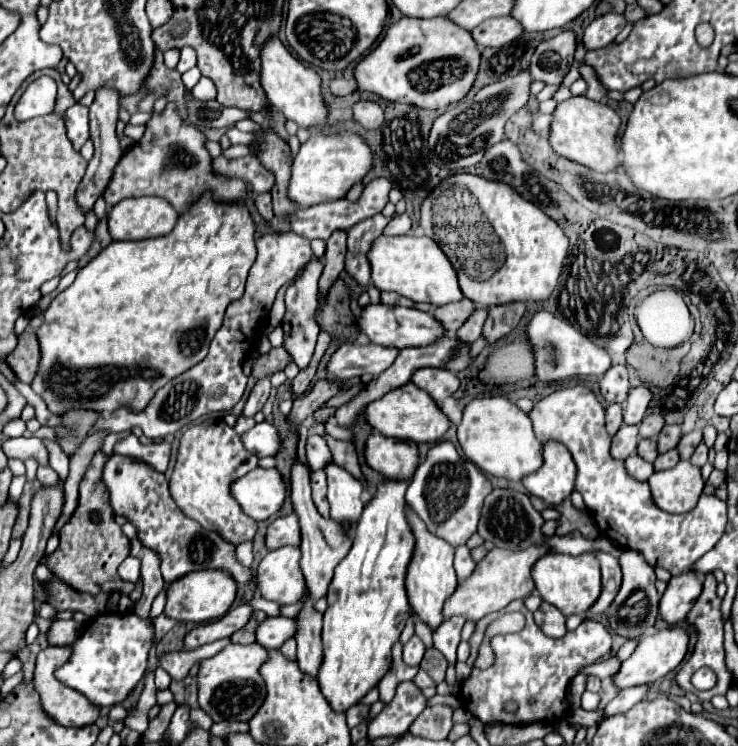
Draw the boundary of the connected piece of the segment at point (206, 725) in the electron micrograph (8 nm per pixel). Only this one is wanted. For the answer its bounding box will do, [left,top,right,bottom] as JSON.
[189,708,211,730]

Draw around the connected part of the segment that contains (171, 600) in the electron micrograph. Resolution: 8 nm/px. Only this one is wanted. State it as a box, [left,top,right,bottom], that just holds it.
[165,570,237,622]

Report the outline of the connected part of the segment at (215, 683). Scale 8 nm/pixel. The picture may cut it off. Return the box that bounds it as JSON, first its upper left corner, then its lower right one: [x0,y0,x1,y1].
[197,644,267,722]

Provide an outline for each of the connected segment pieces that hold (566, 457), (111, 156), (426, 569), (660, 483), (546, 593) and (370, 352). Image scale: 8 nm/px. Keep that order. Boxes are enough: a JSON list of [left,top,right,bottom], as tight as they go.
[[521,442,577,506],[77,88,123,212],[405,506,457,628],[647,460,705,514],[531,554,601,616],[327,344,399,380]]

